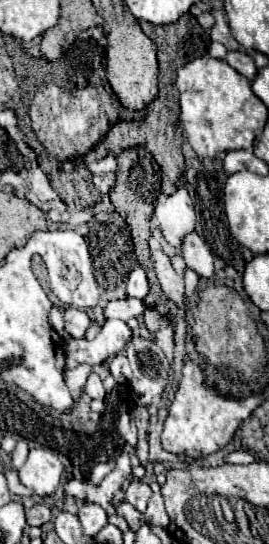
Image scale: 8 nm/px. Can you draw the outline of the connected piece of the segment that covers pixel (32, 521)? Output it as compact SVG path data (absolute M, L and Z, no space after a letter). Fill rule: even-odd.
M36 503L26 511L26 519L28 519L28 525L42 527L52 519L52 511L46 503Z

